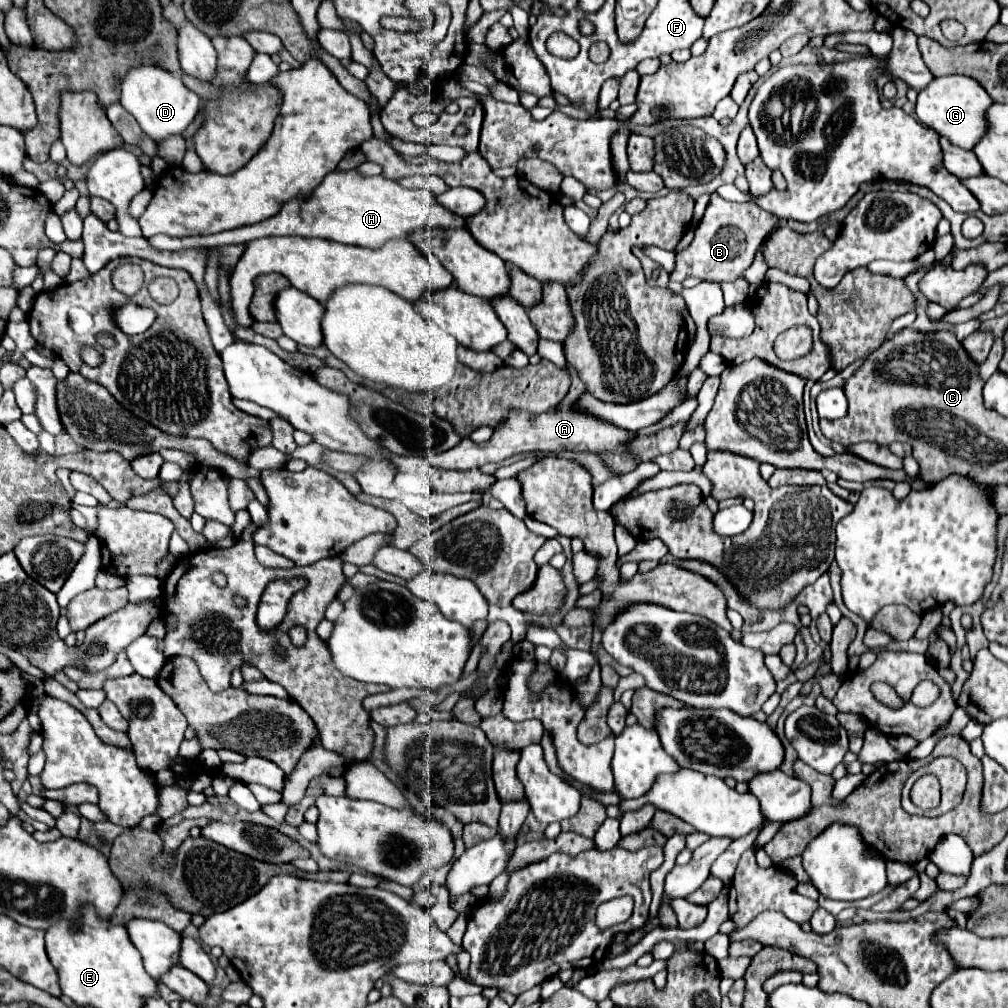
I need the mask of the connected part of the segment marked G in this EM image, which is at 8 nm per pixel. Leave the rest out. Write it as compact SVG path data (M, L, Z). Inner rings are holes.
M945 76L935 78L925 90L917 96L917 118L921 124L937 130L941 136L945 136L951 144L973 150L977 140L985 136L989 130L989 120L985 120L985 110L993 104L991 96L985 92L985 88L969 78L969 76Z

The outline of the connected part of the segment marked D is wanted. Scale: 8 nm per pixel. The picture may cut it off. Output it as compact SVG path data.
M139 66L129 70L121 82L121 106L133 114L153 142L163 142L169 136L183 136L201 108L201 98L191 92L179 76L159 66Z

